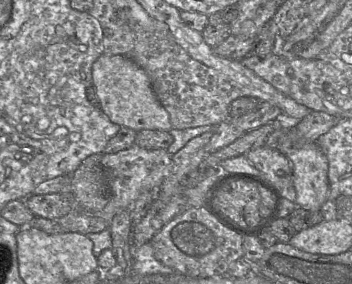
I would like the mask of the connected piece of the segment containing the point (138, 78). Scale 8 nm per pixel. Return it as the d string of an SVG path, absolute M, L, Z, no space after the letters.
M101 54L92 65L95 94L101 110L115 124L138 132L143 129L170 132L173 128L167 110L157 99L146 72L123 55Z

